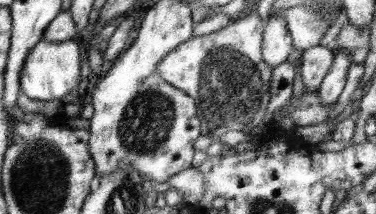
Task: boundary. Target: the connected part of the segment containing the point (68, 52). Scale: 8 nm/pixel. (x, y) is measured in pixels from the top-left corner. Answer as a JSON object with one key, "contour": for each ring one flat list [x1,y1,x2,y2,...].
{"contour":[[44,34,26,56,25,66,21,70,23,92,29,98,37,100,59,100,63,106,66,103,61,100,63,98,61,94,67,94,79,82,79,64,81,64,81,52,77,42,73,39,53,42]]}

